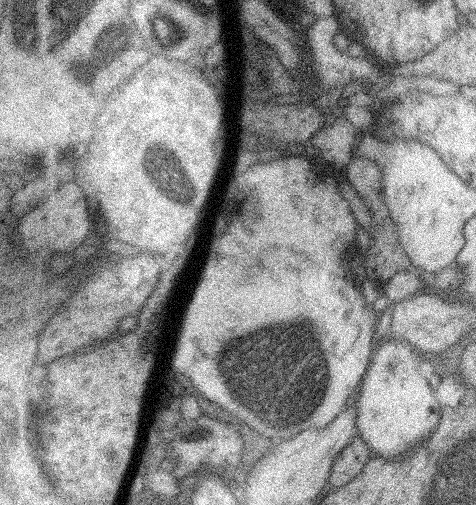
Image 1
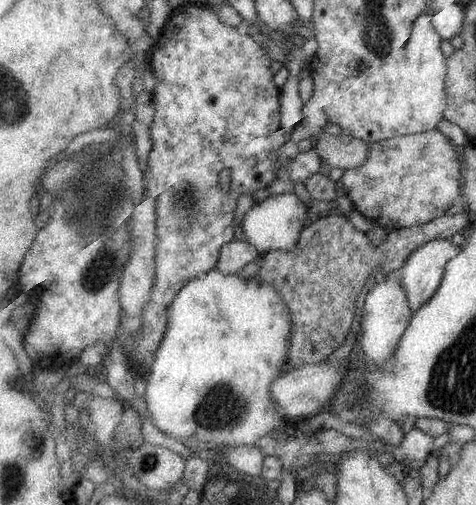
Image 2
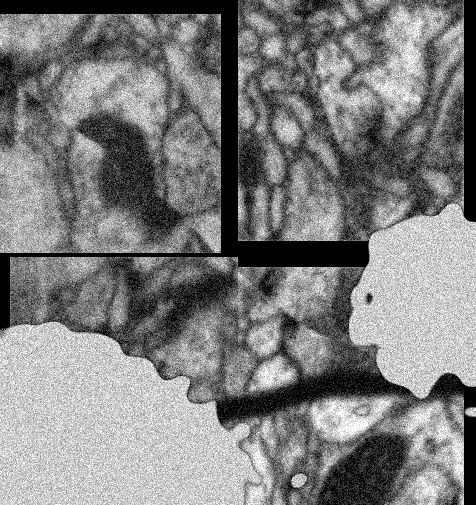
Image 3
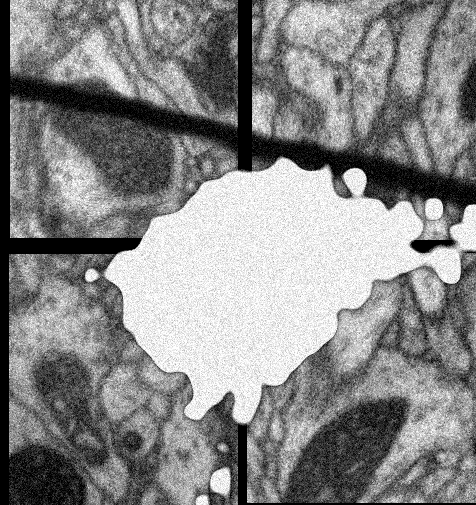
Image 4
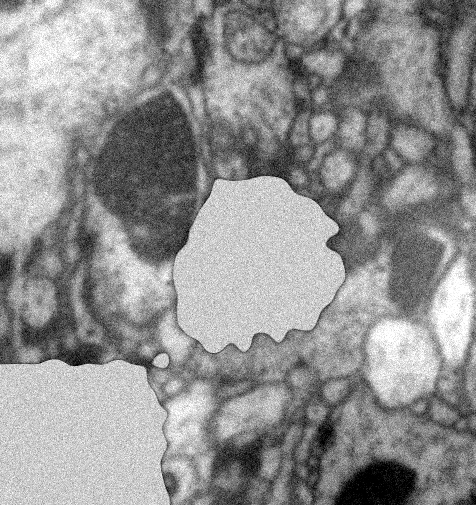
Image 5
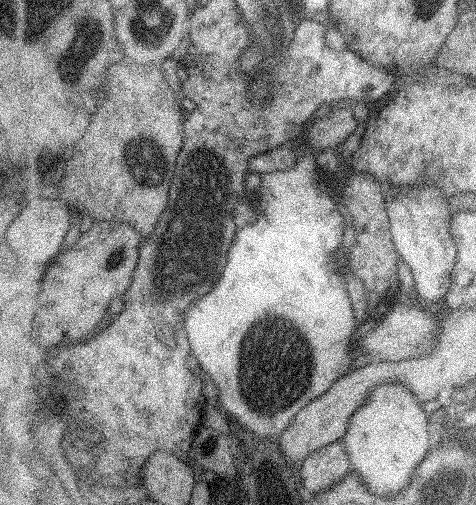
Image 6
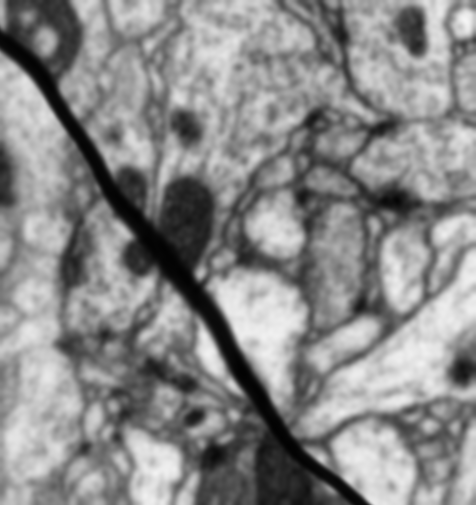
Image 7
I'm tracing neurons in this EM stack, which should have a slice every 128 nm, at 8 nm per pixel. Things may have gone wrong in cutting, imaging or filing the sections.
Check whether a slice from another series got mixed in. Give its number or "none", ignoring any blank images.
none

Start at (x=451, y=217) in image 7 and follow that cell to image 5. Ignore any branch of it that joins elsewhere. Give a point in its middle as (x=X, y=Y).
(x=453, y=311)

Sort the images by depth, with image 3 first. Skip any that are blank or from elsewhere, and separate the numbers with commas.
3, 4, 5, 2, 7, 6, 1

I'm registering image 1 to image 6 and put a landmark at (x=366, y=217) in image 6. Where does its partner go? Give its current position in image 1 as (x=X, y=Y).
(x=364, y=215)

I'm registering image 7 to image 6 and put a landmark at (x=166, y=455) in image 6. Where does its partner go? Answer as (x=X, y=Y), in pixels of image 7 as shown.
(x=163, y=426)

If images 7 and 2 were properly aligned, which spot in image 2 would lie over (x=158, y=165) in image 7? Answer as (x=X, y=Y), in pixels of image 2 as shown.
(x=138, y=178)

